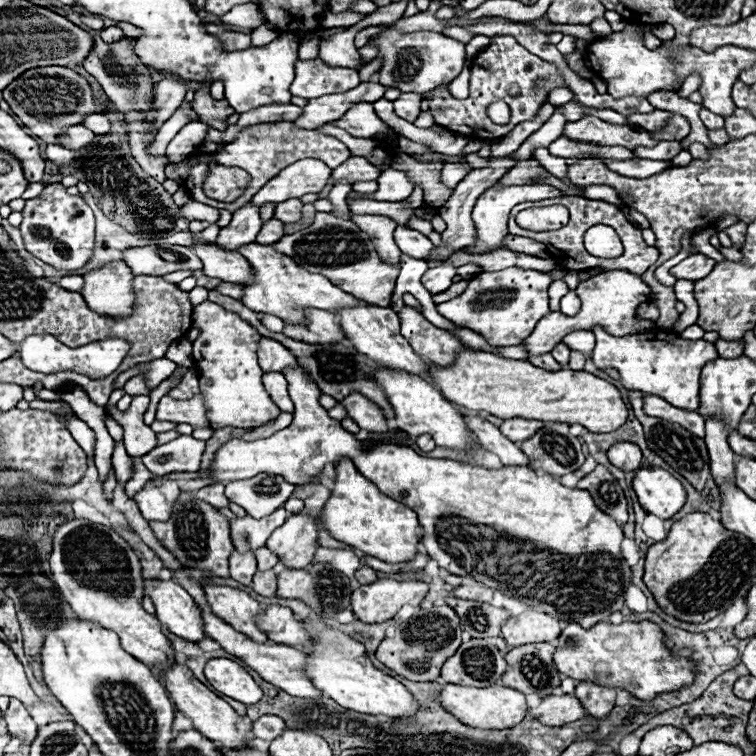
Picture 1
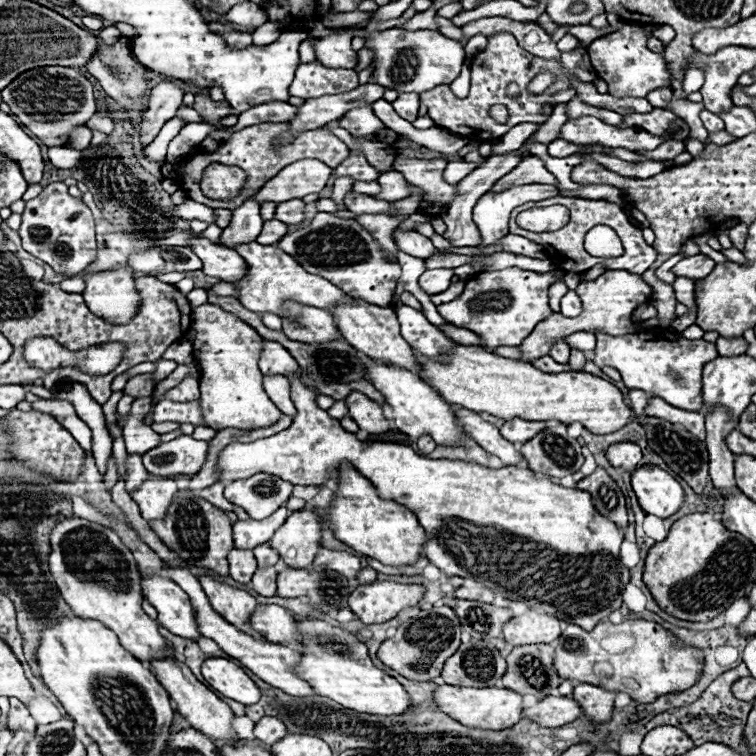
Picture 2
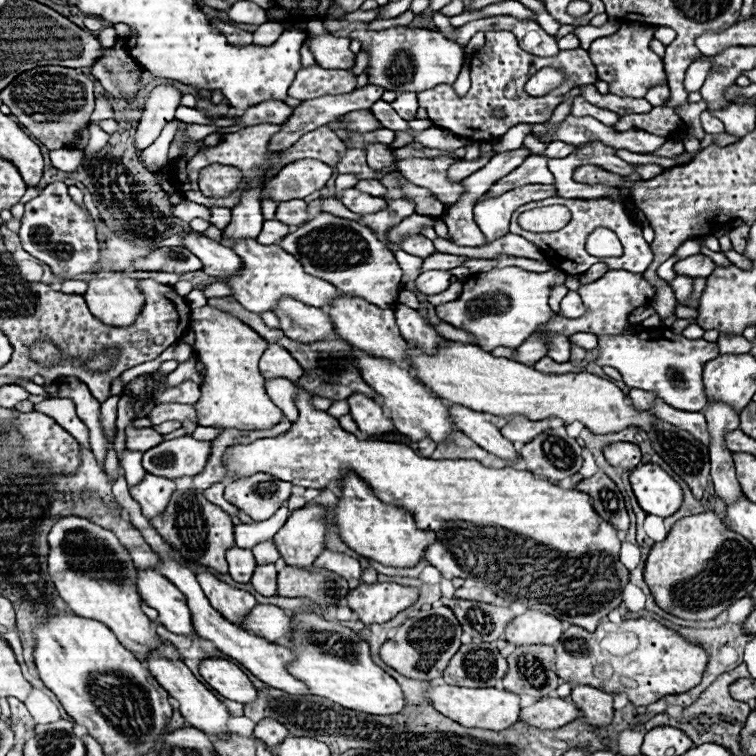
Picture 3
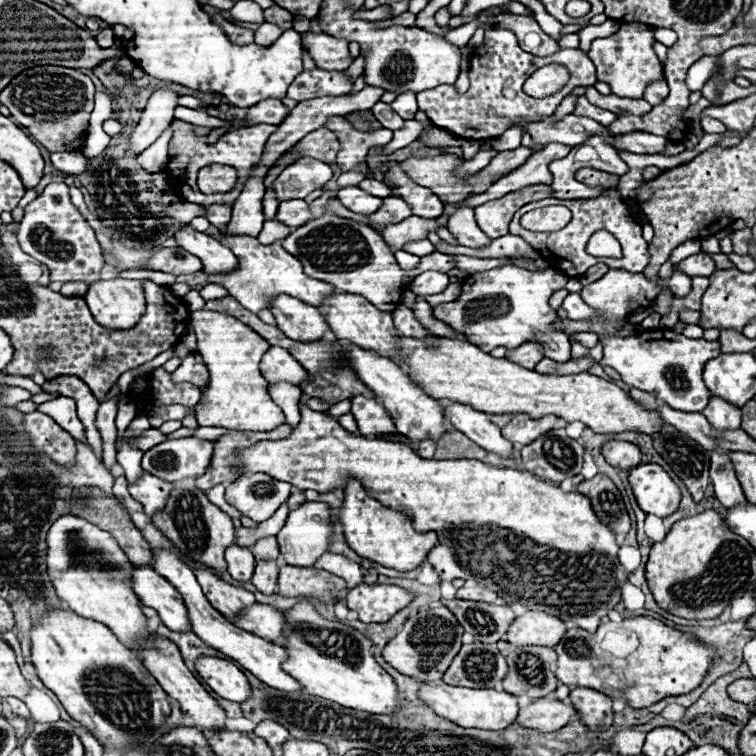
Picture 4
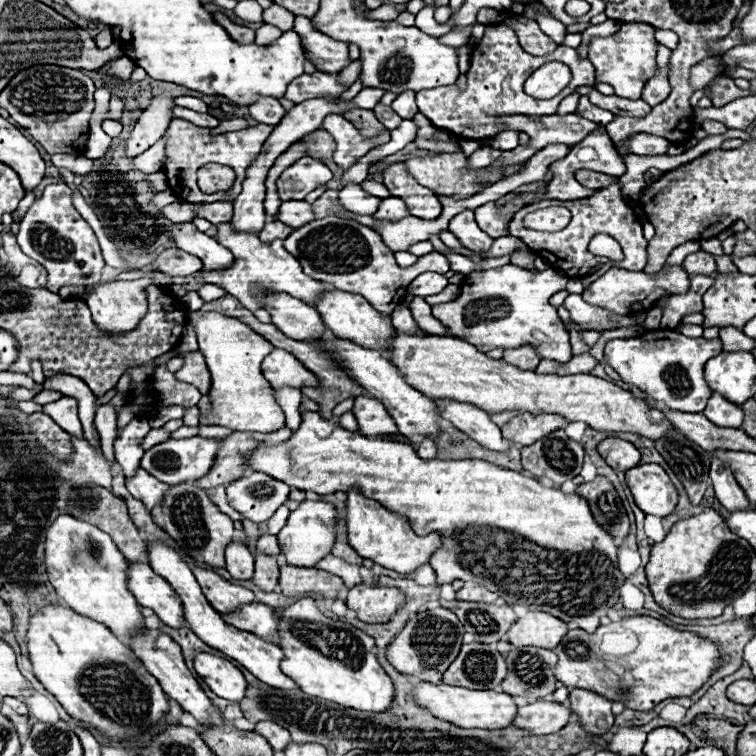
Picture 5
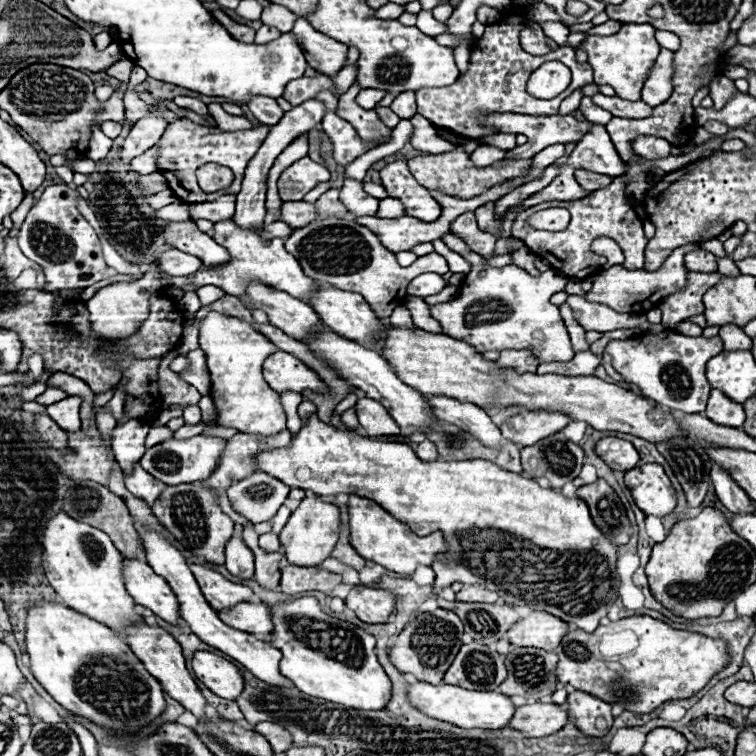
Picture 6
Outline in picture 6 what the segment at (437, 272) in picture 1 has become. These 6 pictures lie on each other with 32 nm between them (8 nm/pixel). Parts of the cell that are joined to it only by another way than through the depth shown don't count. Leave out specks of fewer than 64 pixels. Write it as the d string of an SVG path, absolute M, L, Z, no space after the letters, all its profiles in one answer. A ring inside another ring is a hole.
M426 272L426 274L416 276L416 278L408 284L408 294L410 294L410 296L426 298L426 296L434 296L434 294L442 292L444 286L446 286L446 280L444 280L440 274Z

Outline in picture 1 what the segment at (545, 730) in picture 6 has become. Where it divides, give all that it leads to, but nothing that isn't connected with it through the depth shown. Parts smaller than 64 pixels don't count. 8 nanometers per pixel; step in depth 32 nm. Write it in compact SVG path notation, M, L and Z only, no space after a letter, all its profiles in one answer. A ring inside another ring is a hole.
M560 694L560 696L546 696L538 708L528 710L534 718L540 718L546 726L564 726L570 722L576 722L586 716L584 706L580 700L572 694Z

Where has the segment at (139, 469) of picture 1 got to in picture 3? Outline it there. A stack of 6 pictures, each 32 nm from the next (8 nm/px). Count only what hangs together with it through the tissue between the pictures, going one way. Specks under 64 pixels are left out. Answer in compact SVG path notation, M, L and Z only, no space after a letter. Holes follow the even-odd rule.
M126 450L122 454L122 462L120 464L124 468L124 478L128 482L128 488L134 488L134 486L138 486L144 480L146 470L142 468L142 454L140 452Z

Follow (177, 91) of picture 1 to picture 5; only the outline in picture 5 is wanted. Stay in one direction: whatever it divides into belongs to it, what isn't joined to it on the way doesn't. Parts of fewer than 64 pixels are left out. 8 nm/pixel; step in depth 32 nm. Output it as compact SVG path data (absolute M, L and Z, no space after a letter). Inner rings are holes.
M168 94L152 96L148 108L142 112L130 138L126 140L126 156L134 158L134 156L142 154L166 132L170 120L172 120L174 106L176 106L174 96L168 96Z

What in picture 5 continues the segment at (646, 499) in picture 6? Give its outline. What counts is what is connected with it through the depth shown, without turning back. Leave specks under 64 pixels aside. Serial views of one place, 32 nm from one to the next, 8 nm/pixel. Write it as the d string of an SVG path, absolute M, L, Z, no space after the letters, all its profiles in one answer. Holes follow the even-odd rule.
M640 464L626 472L638 508L652 516L668 516L678 504L678 490L660 464Z

